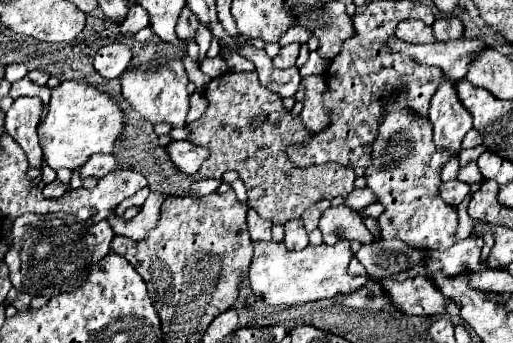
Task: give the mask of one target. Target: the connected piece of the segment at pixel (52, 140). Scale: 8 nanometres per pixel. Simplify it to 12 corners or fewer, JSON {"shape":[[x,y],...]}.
{"shape":[[86,82],[52,90],[38,136],[50,168],[112,154],[126,122]]}

